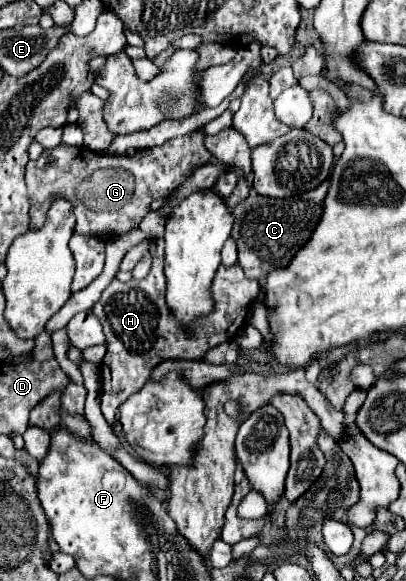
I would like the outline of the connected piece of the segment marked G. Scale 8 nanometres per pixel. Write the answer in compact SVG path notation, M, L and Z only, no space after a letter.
M188 133L184 137L176 137L166 141L160 147L142 149L134 155L108 155L108 153L96 153L86 147L68 147L58 145L56 149L46 149L40 159L28 161L26 165L26 185L30 195L30 229L40 229L46 223L46 211L52 207L54 197L64 197L74 205L76 215L76 227L74 233L82 235L96 235L96 237L122 237L136 229L140 221L146 217L148 207L154 199L164 199L168 193L172 193L186 177L190 177L190 171L194 167L200 167L202 163L212 161L210 153L202 145L204 133Z

